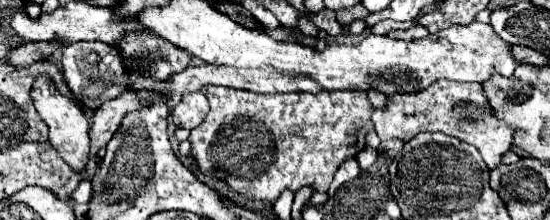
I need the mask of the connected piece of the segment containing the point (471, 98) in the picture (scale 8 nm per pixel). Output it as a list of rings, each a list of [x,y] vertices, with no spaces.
[[[437,80],[427,90],[421,92],[411,94],[395,92],[387,96],[387,106],[375,108],[371,122],[381,140],[399,138],[407,142],[419,132],[443,132],[455,136],[461,142],[475,146],[483,156],[483,162],[489,166],[489,170],[501,164],[501,156],[507,150],[511,150],[513,146],[511,134],[515,132],[515,126],[511,126],[511,122],[497,120],[491,114],[491,110],[487,110],[487,98],[483,96],[481,84],[451,82],[451,80]]]

